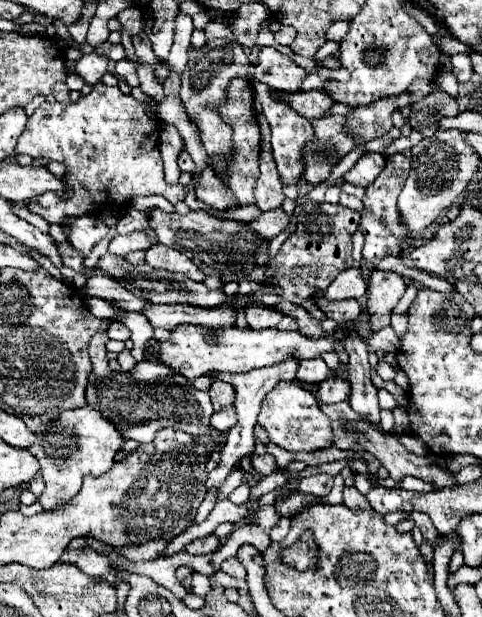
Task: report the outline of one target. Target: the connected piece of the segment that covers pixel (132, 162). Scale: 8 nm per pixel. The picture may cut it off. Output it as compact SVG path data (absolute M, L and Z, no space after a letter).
M86 54L76 64L76 74L84 78L86 84L92 84L94 90L82 96L74 104L60 102L42 102L34 114L28 118L22 136L18 138L18 150L28 152L30 156L40 156L32 148L34 138L46 136L42 140L50 142L54 152L50 160L58 160L66 166L64 186L66 198L60 198L56 192L46 192L32 198L26 208L44 216L50 224L66 224L70 216L94 214L94 212L116 212L122 210L132 198L162 194L172 204L184 200L186 192L180 184L166 184L160 156L160 120L152 116L152 106L138 102L130 94L122 94L116 86L110 88L102 84L101 78L107 72L108 58L98 54Z

